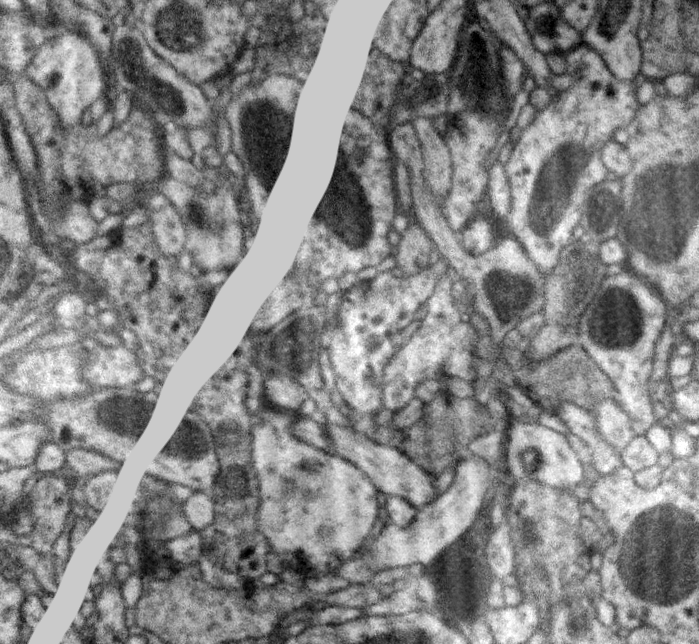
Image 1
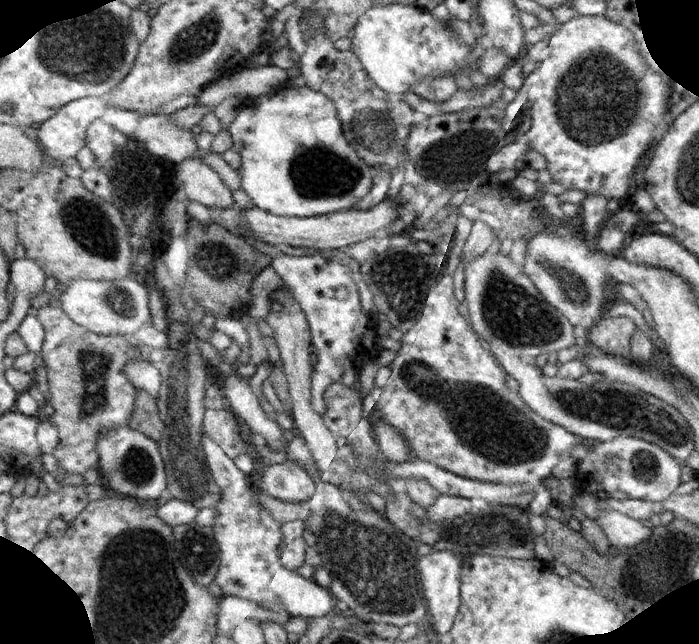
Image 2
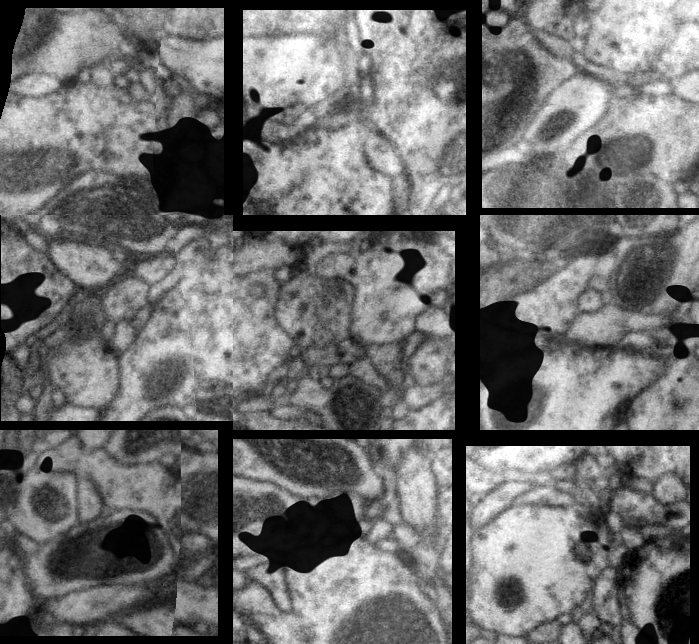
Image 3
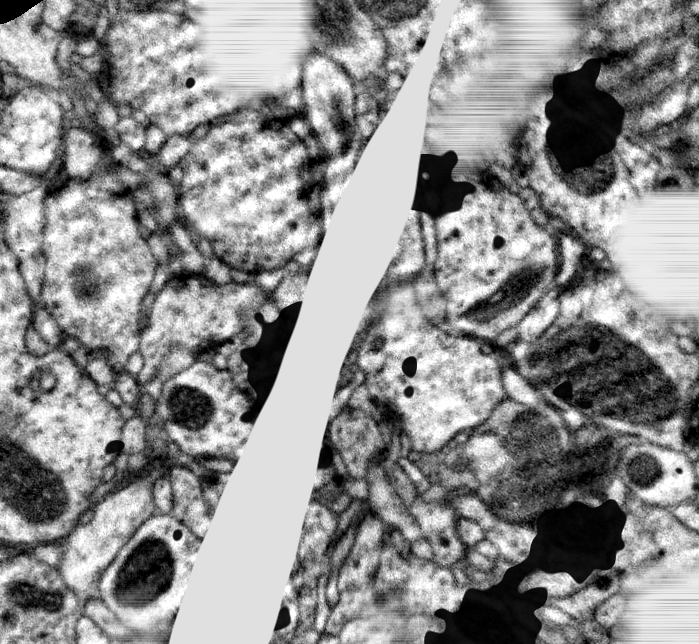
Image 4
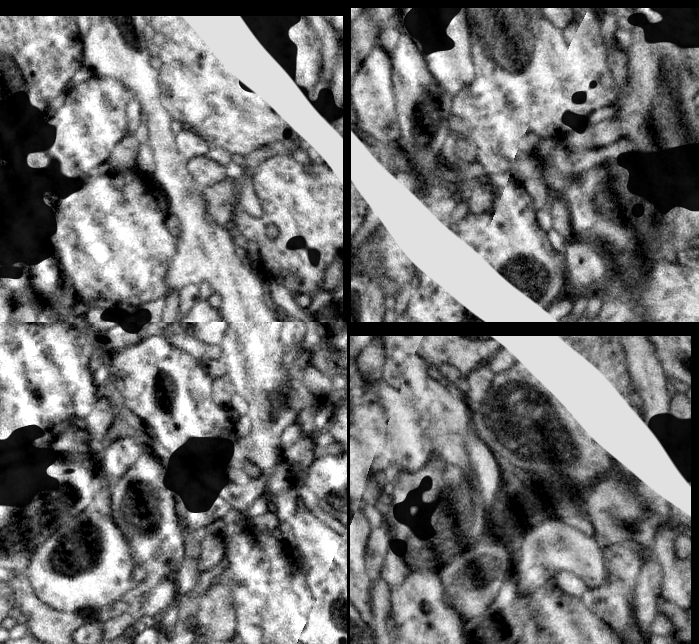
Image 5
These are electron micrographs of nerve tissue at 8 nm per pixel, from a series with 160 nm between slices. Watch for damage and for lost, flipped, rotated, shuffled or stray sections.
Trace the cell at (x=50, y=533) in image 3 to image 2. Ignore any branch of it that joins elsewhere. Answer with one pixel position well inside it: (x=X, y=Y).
(x=640, y=469)

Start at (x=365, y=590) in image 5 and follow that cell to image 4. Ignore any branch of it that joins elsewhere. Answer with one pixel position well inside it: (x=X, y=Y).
(x=438, y=521)

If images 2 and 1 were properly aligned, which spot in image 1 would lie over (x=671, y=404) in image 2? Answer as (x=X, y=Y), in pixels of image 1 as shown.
(x=108, y=74)

